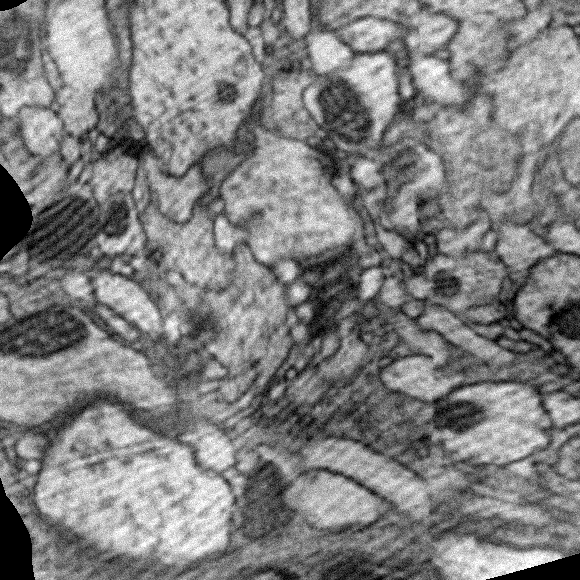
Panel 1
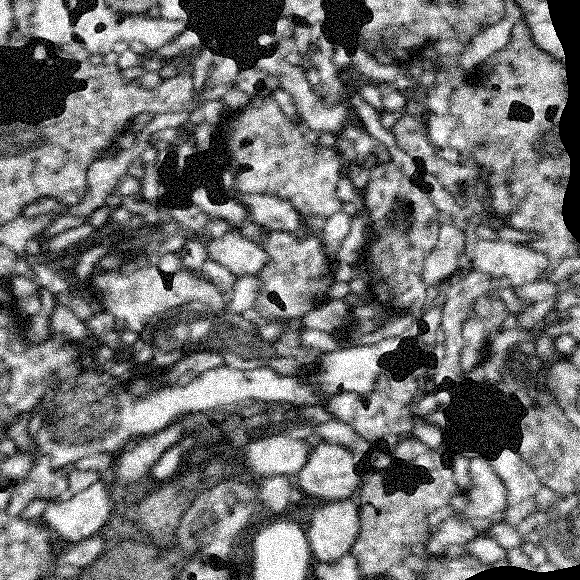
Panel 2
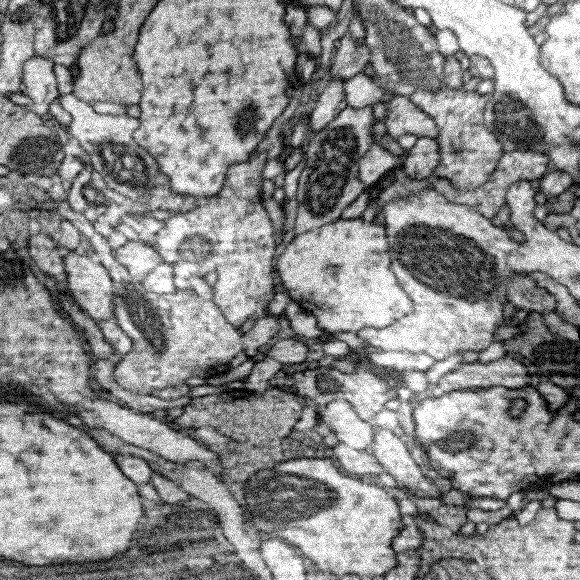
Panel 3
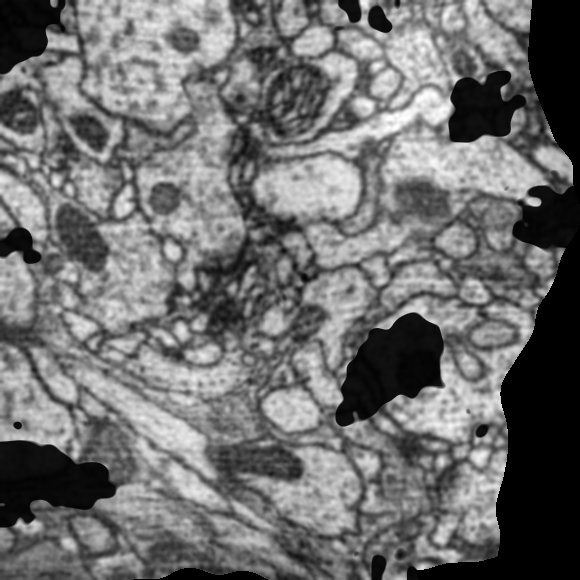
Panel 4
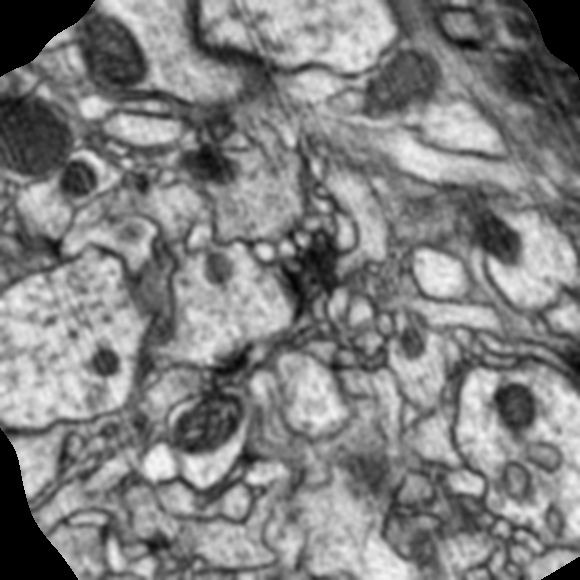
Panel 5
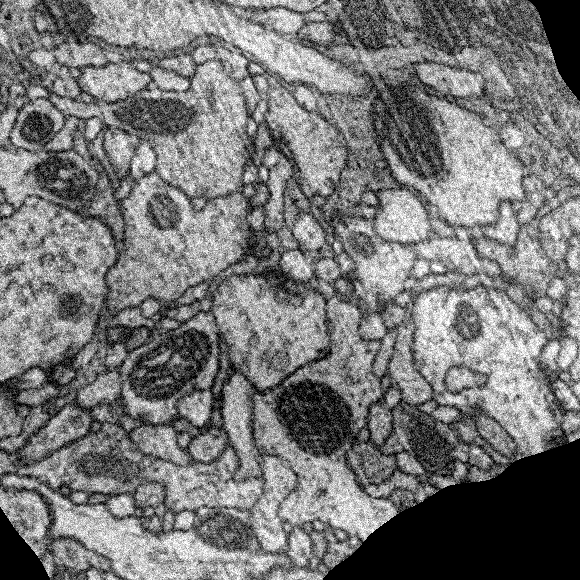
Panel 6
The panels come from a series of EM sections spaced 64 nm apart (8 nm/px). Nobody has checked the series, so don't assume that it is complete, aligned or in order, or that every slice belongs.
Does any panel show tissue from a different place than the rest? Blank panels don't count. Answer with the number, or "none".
2

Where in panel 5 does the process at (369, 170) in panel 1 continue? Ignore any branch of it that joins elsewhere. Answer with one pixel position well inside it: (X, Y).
(264, 387)

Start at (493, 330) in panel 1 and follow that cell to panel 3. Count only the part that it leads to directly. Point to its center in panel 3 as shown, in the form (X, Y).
(316, 387)

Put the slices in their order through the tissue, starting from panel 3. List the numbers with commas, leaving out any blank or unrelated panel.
3, 6, 4, 5, 1

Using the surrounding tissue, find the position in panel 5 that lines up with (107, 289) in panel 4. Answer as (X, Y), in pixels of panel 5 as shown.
(263, 170)

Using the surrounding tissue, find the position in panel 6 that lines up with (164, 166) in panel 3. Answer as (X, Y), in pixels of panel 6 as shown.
(72, 213)

